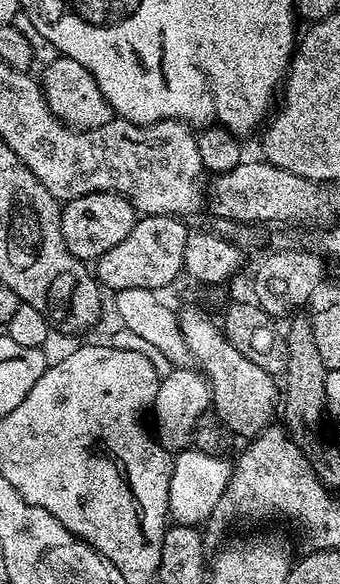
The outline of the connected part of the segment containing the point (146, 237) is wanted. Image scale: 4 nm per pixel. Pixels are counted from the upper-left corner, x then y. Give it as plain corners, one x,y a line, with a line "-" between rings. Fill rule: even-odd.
147,215
136,220
127,237
95,260
95,274
102,288
116,293
125,289
160,292
185,270
185,250
191,231
178,216

